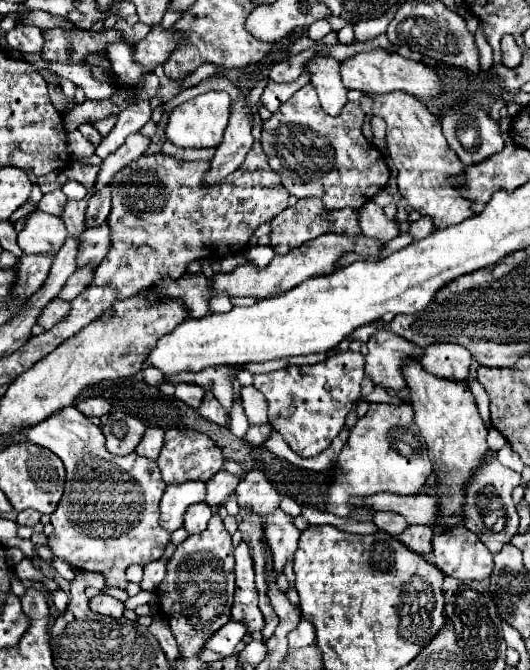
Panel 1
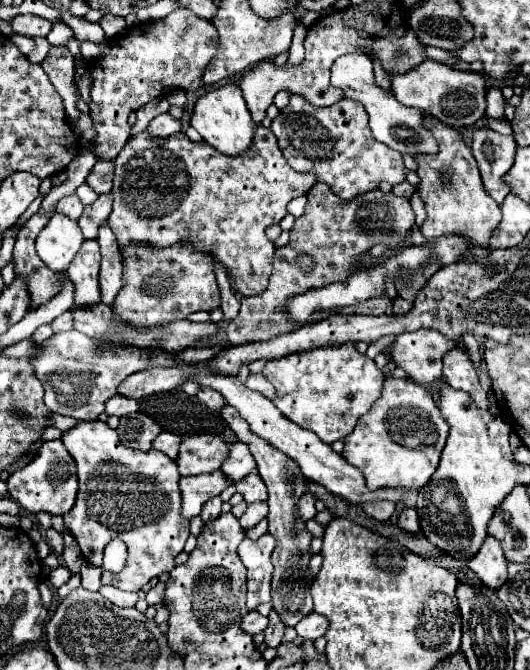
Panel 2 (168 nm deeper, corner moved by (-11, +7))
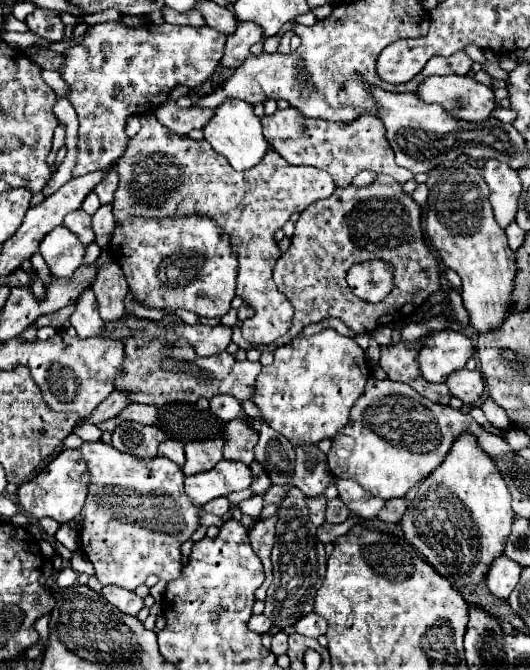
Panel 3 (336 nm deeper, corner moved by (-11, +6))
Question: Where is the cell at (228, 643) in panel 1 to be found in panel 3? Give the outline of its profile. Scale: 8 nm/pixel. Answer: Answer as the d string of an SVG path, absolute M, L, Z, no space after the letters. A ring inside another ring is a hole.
M264 614L252 616L252 618L248 620L248 628L250 628L250 630L254 630L254 632L258 632L258 634L268 632L272 626L274 626L274 624L272 624L272 620L270 620L270 618L266 618Z

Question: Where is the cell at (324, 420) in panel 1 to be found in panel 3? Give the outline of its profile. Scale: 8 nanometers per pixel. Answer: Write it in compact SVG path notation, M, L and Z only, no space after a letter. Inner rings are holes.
M324 328L310 338L300 334L290 344L276 348L274 362L262 366L256 378L254 402L266 422L286 436L292 446L318 444L322 438L332 438L348 422L348 412L364 392L368 378L370 368L364 350L354 338Z

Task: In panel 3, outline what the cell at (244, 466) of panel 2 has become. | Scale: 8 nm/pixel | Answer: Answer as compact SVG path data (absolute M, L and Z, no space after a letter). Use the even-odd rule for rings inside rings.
M242 414L224 426L226 460L242 460L244 464L250 464L254 460L256 442L258 442L258 434L252 426L248 426L248 416Z

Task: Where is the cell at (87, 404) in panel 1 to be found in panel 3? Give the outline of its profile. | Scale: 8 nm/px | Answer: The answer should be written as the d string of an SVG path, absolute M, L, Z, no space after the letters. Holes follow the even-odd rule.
M130 404L118 414L118 418L130 420L130 422L140 422L144 426L154 426L154 424L158 424L158 408L146 406L146 404Z

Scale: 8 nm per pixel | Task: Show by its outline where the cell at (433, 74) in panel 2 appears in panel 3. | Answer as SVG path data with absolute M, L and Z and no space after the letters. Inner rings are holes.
M430 76L420 84L418 96L424 102L438 102L444 106L446 112L454 114L460 120L468 122L482 122L488 120L494 110L494 90L476 82L470 76Z

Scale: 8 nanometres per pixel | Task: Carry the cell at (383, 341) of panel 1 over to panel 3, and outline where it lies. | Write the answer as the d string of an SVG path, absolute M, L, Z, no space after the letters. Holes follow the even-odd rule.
M442 330L442 332L436 332L436 334L430 334L424 338L424 350L420 350L418 354L418 360L420 360L420 370L422 370L422 376L428 380L428 382L446 382L446 378L464 368L466 362L474 356L474 342L458 332L458 330Z

